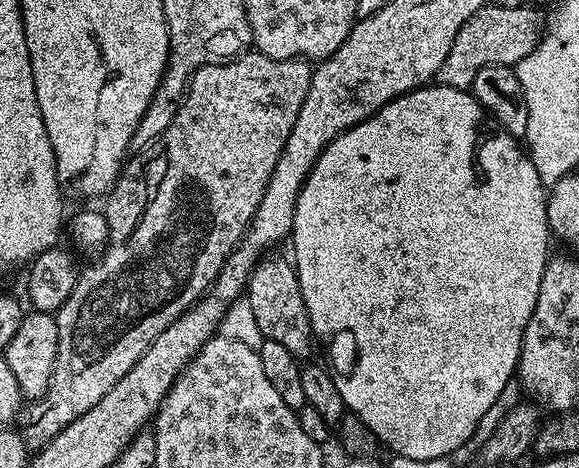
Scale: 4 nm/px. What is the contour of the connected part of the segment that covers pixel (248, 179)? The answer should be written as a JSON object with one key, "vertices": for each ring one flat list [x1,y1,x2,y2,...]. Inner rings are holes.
{"vertices":[[248,50,237,59,232,59,225,63,210,63,192,77,191,84,187,86,187,94,183,96,183,103,177,109,169,129,154,148,155,155,143,153,138,157,131,157,126,160,125,166,120,170,119,178,116,179,114,187,106,196,105,214,108,221,108,241,101,254,94,260,92,267,83,267,79,273,79,280,69,293,65,305,59,308,55,315,57,321,57,333,59,334,59,357,57,360,57,378,51,382,46,395,38,400,34,405,26,408,22,416,23,427,21,426,21,438,28,448,38,449,44,447,57,433,61,433,81,413,89,413,129,369,153,345,153,341,164,331,174,319,178,319,188,307,192,306,214,284,215,278,219,276,219,271,223,268,223,262,228,259,232,251,243,242,243,236,247,234,247,228,251,225,252,217,257,213,261,197,269,185,269,177,273,177,273,169,285,149,285,141,289,141,289,133,293,133,293,125,297,121,297,113,301,113,301,105,305,101,305,93,309,93,309,81,311,80,312,64,308,60,302,59,270,59,265,57,260,51]]}

